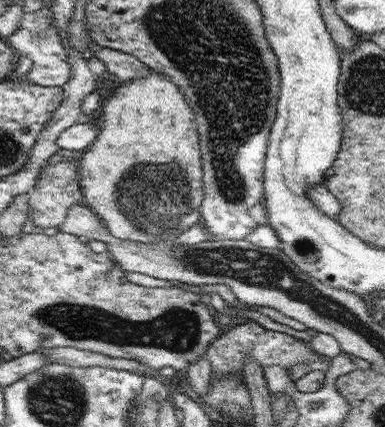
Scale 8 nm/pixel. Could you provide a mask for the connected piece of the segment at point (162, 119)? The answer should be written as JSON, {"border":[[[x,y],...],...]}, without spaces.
{"border":[[[149,69],[147,77],[141,79],[131,79],[117,87],[114,95],[103,101],[103,124],[99,127],[97,140],[87,147],[87,151],[81,159],[81,168],[79,170],[80,187],[83,193],[83,204],[89,207],[90,211],[95,213],[101,221],[107,226],[108,231],[113,237],[119,239],[131,239],[131,241],[141,241],[151,243],[151,241],[161,241],[161,239],[174,241],[181,234],[187,231],[193,225],[201,222],[200,208],[204,201],[205,193],[202,183],[204,175],[201,164],[200,140],[197,131],[196,115],[193,109],[187,105],[185,97],[181,95],[179,87],[163,73]]]}

